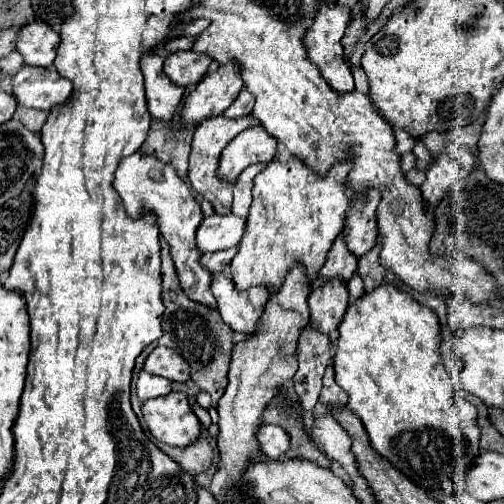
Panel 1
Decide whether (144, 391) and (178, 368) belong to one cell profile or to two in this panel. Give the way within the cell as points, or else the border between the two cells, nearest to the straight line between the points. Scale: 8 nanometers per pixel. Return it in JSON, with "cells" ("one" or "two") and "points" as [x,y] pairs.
{"cells":"two","points":[[143,371],[148,372],[149,374],[165,377],[172,383]]}

